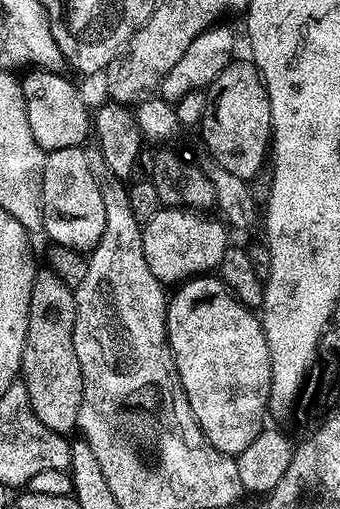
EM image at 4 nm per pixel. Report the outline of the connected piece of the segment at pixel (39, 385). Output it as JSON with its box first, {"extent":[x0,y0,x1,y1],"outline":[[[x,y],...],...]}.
{"extent":[21,266,83,434],"outline":[[[43,266],[33,278],[33,294],[29,294],[29,326],[25,334],[21,383],[26,386],[33,414],[41,426],[60,434],[74,433],[79,426],[83,401],[83,375],[77,350],[73,350],[75,333],[75,293],[50,268]]]}

